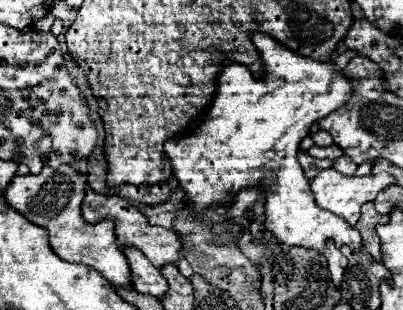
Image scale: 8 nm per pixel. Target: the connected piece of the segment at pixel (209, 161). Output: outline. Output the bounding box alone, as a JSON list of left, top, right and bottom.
[165,32,361,252]

